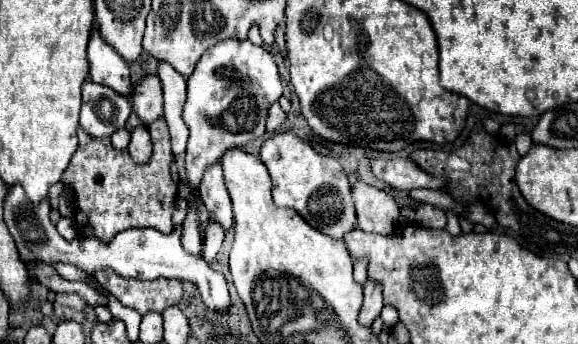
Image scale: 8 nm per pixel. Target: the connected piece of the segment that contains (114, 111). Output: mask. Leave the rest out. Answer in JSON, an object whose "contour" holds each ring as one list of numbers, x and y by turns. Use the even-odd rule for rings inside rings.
{"contour":[[84,82,80,126,90,132,90,136,112,136,116,130,124,128,130,114,132,106,124,96,102,84]]}

